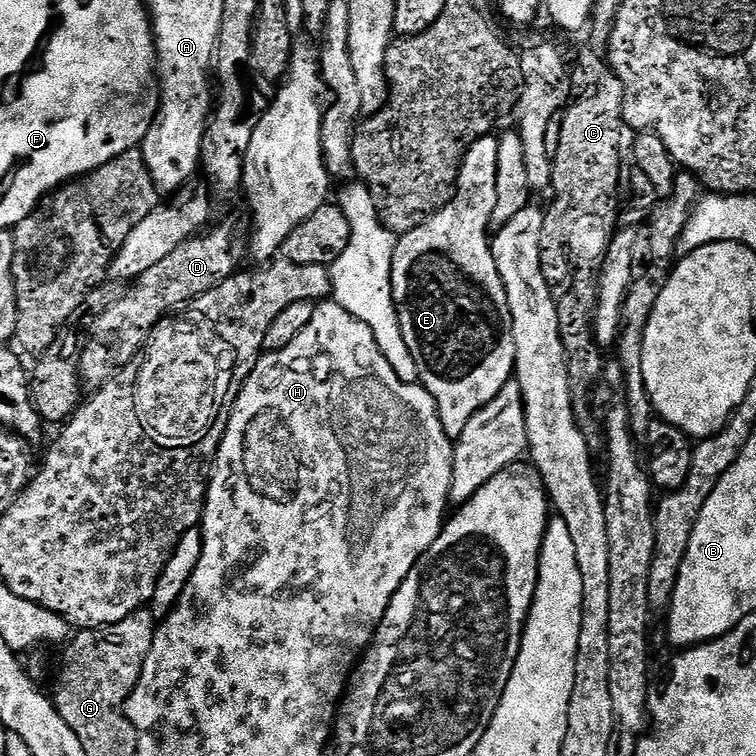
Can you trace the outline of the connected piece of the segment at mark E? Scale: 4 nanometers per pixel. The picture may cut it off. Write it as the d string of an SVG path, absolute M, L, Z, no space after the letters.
M495 135L484 136L478 142L470 145L467 154L464 155L464 164L460 167L460 178L456 182L456 190L452 199L443 208L433 212L423 224L419 224L414 230L403 233L397 239L394 258L392 259L392 297L396 303L396 313L402 330L402 338L406 342L407 348L410 349L410 354L414 354L414 365L417 367L419 383L423 384L424 389L434 398L442 422L442 430L446 430L449 438L460 436L462 430L466 430L466 422L470 422L470 418L474 418L474 414L478 414L478 410L482 410L482 406L486 406L486 402L490 402L494 398L494 394L498 394L498 390L502 390L502 386L506 386L513 379L516 367L516 347L514 346L514 338L510 334L512 331L512 315L506 298L506 286L498 274L498 266L494 262L490 243L490 231L488 232L488 228L490 229L490 225L493 223L492 211L495 208L498 154L499 139Z

